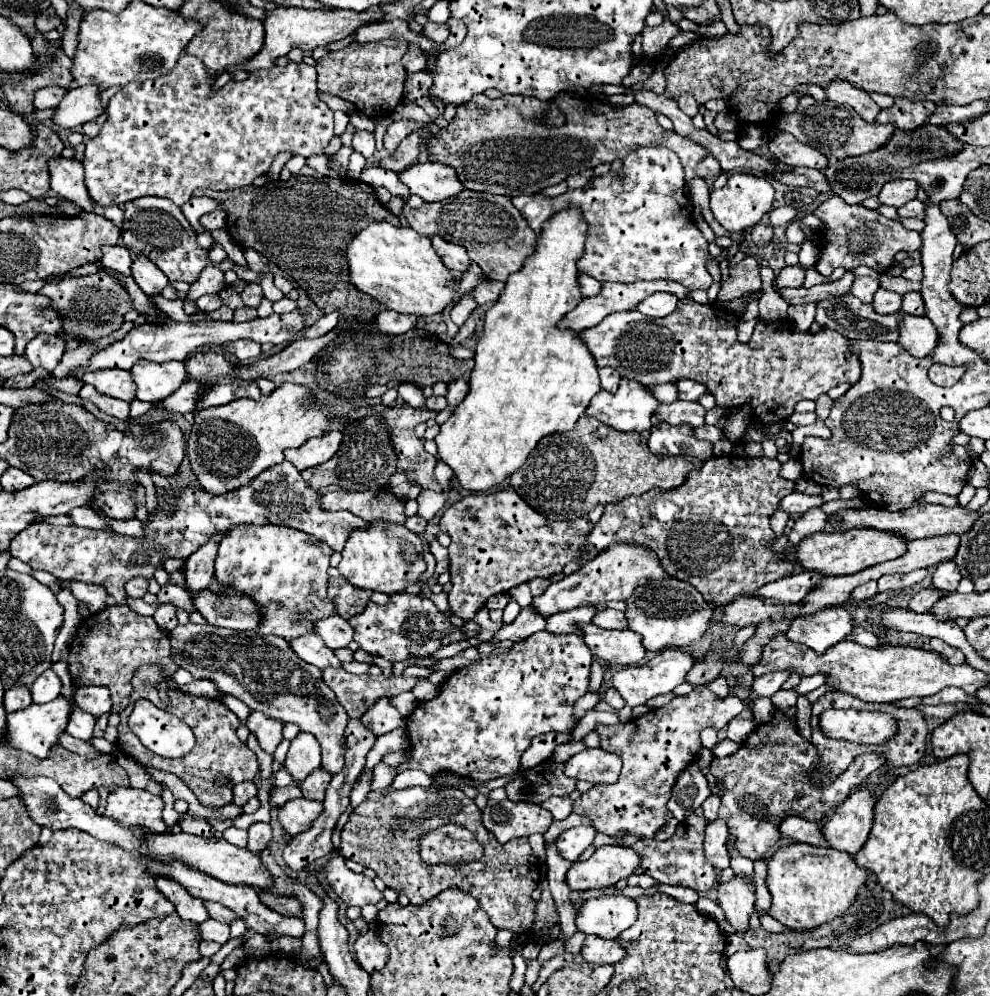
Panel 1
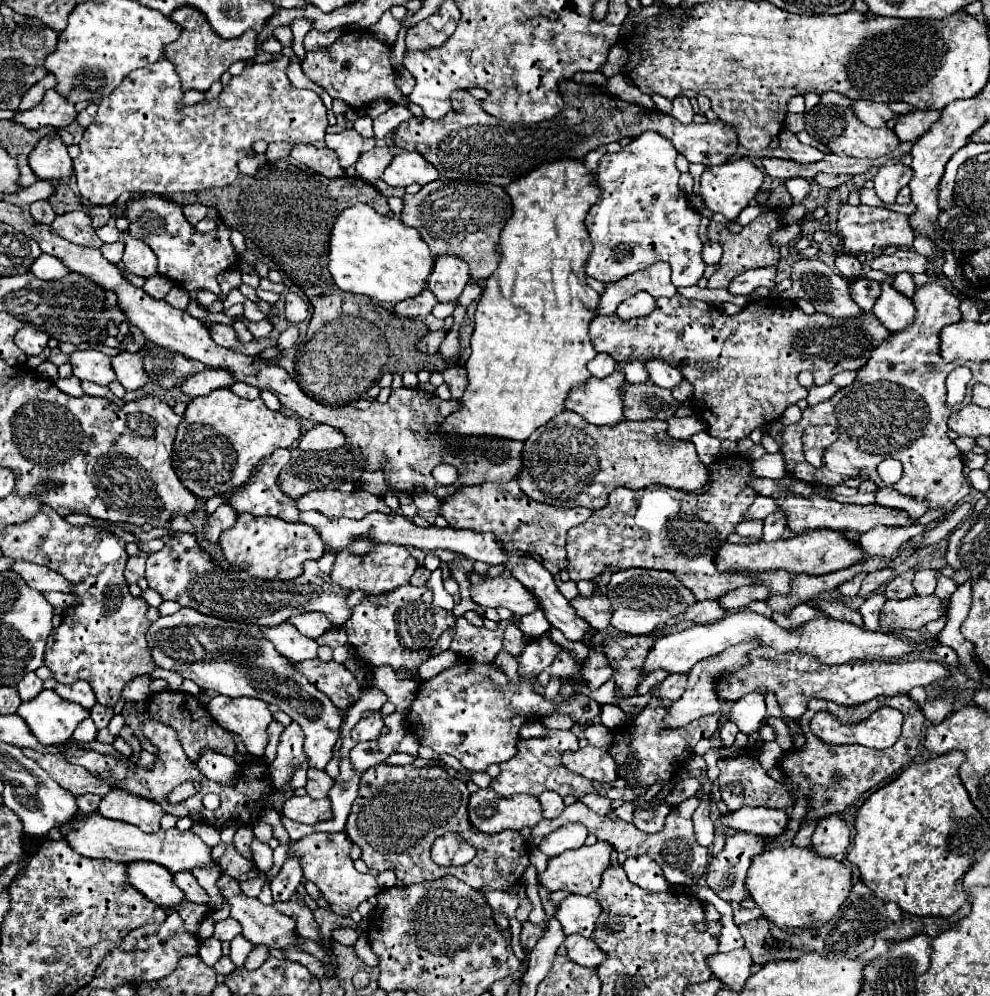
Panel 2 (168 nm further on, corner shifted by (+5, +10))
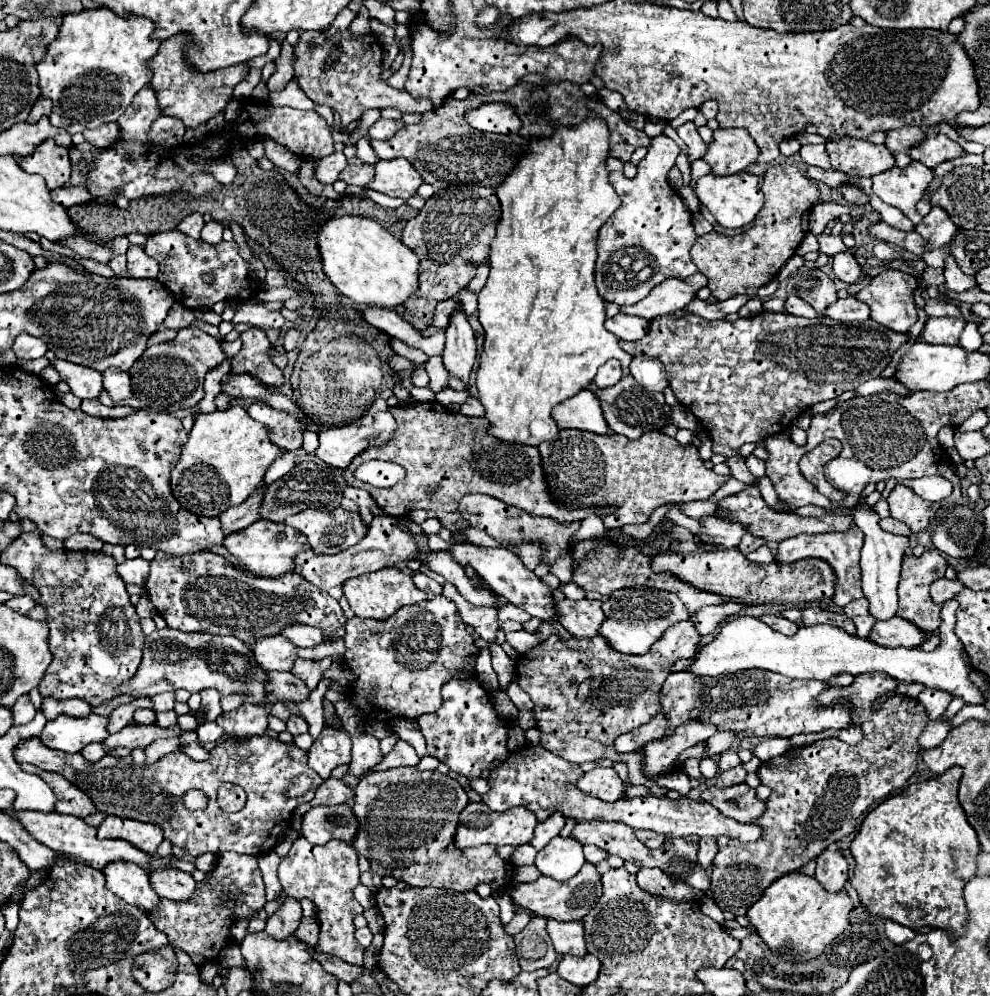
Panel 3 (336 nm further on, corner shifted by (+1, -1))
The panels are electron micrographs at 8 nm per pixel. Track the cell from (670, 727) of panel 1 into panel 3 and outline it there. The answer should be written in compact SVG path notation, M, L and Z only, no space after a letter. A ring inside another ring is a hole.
M699 742L699 744L695 744L695 746L691 746L691 748L687 748L687 750L683 750L681 754L679 754L679 764L685 764L685 760L689 760L689 758L695 758L695 760L699 760L703 754L705 754L705 750L707 750L707 746L705 746L705 742Z

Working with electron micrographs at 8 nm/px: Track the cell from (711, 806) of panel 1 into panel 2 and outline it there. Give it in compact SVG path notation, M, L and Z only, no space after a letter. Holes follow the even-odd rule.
M701 801L701 805L697 807L697 811L693 813L693 825L695 825L695 839L699 845L703 847L709 847L713 843L713 821L709 817L709 803L707 801Z

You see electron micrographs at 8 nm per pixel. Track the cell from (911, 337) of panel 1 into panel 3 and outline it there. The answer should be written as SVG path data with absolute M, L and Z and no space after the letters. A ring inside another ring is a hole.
M901 270L881 272L863 288L857 298L871 306L871 320L895 332L907 334L917 322L913 290L917 280Z

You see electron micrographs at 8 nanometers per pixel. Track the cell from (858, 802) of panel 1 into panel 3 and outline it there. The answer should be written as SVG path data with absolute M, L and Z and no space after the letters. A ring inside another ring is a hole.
M827 848L817 856L815 878L823 884L823 888L831 892L843 890L847 884L847 874L849 874L849 862L839 850Z

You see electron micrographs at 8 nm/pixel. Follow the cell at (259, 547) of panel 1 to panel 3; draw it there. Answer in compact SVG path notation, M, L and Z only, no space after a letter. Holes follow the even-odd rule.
M257 520L249 528L235 532L231 536L225 536L223 546L231 556L235 556L247 572L261 576L261 578L281 578L295 570L295 556L303 550L309 550L307 536L287 524L275 524L269 520Z

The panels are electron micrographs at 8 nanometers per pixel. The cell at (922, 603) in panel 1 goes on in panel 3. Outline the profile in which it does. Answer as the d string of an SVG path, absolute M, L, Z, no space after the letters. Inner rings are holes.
M947 578L935 580L931 584L931 600L935 604L943 604L945 600L951 600L961 588L963 588L963 584L959 580L947 580Z

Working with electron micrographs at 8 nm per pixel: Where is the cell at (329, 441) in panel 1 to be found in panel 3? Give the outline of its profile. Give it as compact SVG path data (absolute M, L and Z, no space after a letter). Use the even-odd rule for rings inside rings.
M377 412L371 426L347 424L339 428L325 428L319 432L319 448L315 456L329 466L347 468L351 460L367 450L367 446L381 446L395 432L395 418L389 412Z

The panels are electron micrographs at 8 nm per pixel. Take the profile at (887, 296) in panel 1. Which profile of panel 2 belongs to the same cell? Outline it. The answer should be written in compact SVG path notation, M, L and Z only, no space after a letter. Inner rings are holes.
M857 279L851 287L851 299L855 299L855 303L859 307L863 307L863 311L871 311L879 293L881 293L881 285L877 281L867 281L867 279Z

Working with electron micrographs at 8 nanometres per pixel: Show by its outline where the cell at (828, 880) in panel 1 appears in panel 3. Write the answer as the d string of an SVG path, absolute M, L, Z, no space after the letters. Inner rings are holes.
M793 872L771 882L763 896L747 910L747 918L775 954L803 962L819 956L847 928L853 908L853 900L845 890L829 892L815 882L815 876Z

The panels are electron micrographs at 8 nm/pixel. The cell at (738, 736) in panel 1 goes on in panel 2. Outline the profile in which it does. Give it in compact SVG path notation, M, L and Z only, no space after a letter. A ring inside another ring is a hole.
M725 721L723 725L721 725L721 729L719 729L719 739L721 739L721 745L723 747L731 747L733 745L733 741L735 741L735 735L737 735L737 725L735 723L731 723L731 721Z

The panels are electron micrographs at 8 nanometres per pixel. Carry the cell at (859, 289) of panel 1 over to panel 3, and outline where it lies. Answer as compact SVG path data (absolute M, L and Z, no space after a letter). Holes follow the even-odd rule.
M839 252L839 254L835 254L833 256L833 272L847 286L855 284L861 278L861 266L857 264L853 252Z

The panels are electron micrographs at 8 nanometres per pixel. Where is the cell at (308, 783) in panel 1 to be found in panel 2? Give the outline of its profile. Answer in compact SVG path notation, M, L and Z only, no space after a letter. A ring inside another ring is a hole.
M309 767L309 771L307 771L307 785L305 785L309 797L323 799L323 797L327 797L331 787L333 787L333 779L325 771Z

